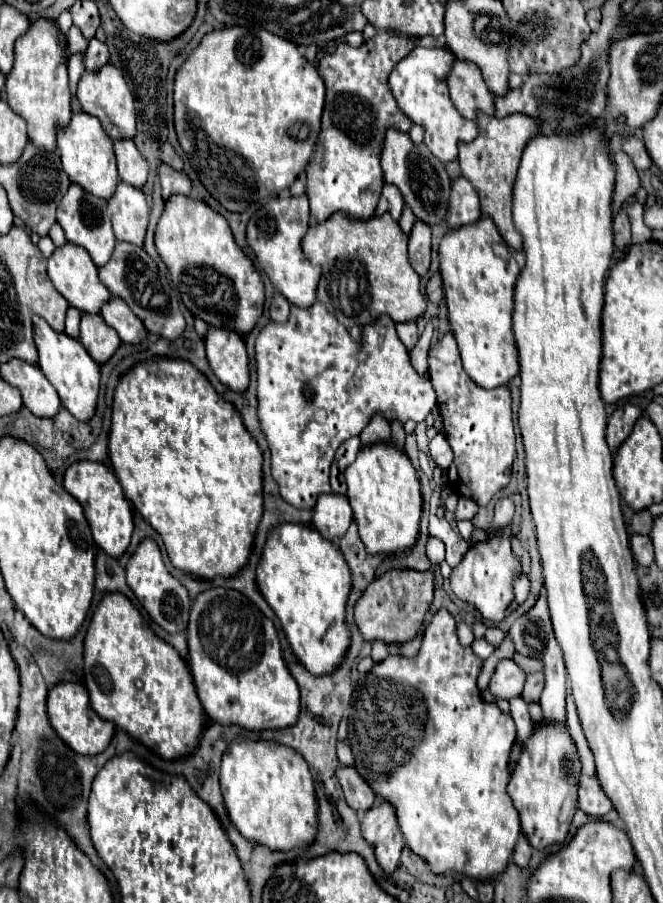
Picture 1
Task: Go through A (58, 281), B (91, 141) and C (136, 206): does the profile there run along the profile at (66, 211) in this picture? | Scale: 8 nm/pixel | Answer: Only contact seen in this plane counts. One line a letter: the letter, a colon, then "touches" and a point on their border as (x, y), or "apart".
A: touches (85, 251)
B: touches (89, 192)
C: touches (110, 221)

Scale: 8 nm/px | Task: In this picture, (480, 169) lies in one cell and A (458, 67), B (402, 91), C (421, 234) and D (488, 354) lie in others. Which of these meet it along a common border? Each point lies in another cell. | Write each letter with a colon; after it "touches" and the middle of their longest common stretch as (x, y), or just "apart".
A: touches (484, 112)
B: touches (470, 141)
C: apart
D: touches (498, 231)

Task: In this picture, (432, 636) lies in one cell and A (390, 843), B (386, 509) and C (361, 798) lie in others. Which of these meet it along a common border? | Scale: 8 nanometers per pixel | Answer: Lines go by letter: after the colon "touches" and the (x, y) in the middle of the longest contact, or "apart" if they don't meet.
A: touches (395, 817)
B: apart
C: touches (364, 780)

